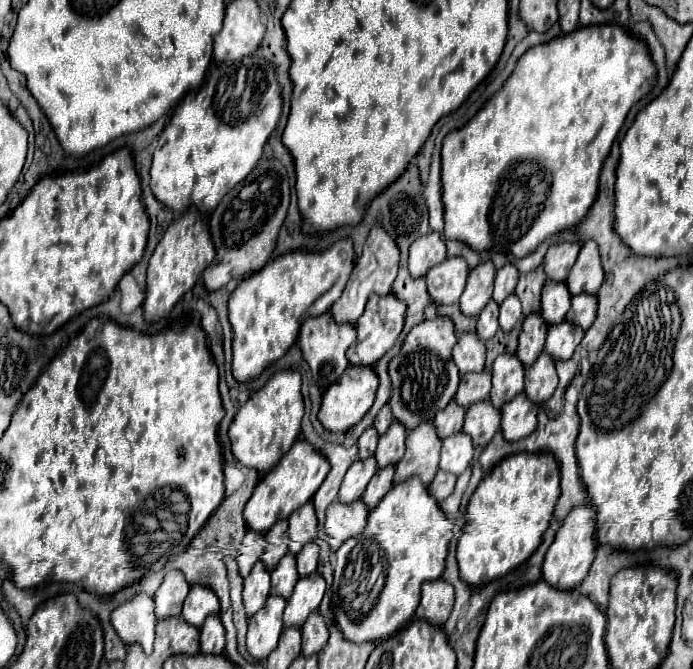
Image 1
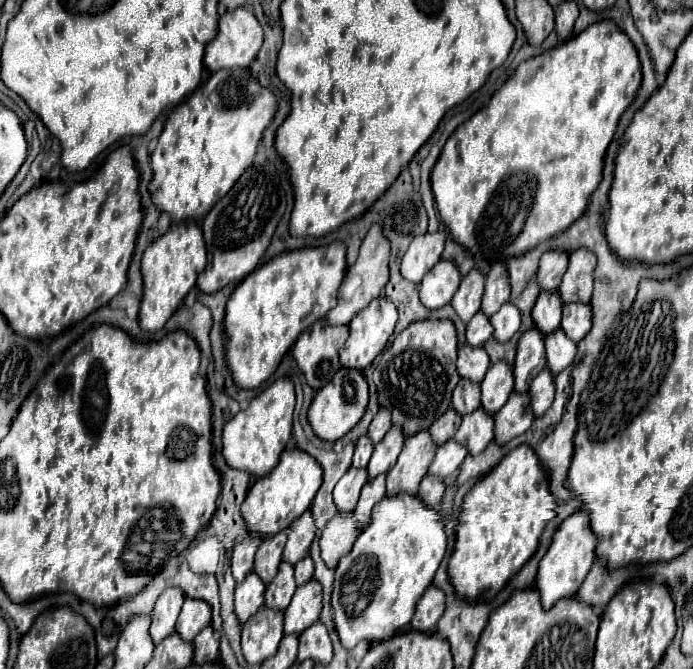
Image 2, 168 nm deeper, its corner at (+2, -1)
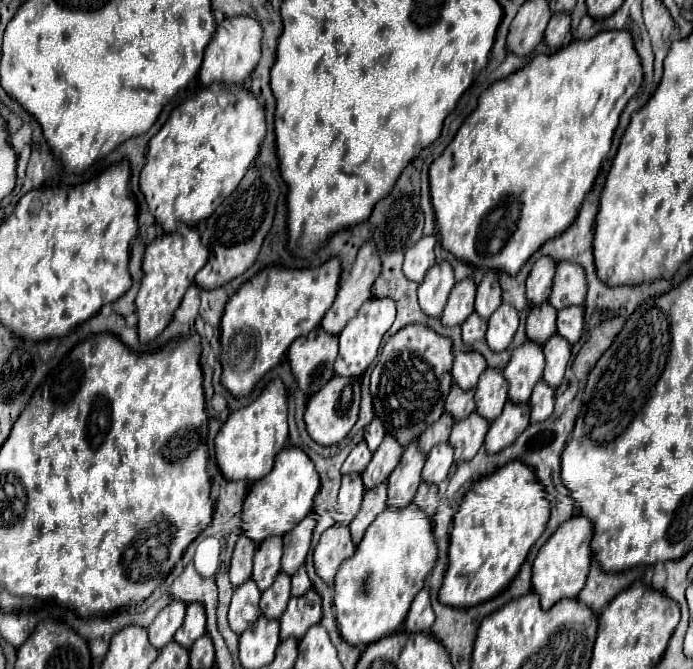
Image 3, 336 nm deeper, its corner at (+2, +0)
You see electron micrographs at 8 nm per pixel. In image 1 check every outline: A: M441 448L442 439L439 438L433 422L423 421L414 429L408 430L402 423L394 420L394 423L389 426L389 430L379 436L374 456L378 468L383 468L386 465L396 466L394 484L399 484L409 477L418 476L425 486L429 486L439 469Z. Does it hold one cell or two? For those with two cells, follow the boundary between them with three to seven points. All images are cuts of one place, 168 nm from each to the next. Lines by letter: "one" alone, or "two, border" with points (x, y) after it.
A: two, border (408, 430), (405, 433), (405, 450), (396, 462), (396, 465)

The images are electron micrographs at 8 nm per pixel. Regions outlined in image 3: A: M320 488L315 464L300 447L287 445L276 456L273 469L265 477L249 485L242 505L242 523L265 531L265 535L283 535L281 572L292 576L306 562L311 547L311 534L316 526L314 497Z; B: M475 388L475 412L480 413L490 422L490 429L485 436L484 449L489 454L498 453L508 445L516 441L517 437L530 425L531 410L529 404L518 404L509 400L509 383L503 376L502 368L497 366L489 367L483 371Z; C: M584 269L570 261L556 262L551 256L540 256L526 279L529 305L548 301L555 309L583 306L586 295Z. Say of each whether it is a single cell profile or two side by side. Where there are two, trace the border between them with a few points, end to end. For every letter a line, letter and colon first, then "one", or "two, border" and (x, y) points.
A: two, border (312, 511), (297, 524), (283, 535)
B: two, border (508, 399), (504, 403), (500, 415), (489, 421)
C: two, border (558, 262), (553, 273), (552, 288), (548, 300)

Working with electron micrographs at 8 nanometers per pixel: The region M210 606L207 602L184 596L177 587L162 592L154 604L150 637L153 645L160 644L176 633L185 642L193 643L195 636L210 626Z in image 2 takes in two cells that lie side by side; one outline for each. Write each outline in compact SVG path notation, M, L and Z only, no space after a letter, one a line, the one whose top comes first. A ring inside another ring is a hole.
M170 587L160 594L154 604L150 625L153 645L160 644L170 634L176 633L175 625L185 600L186 596L177 587Z
M186 597L175 625L176 634L185 642L193 643L195 636L210 626L210 606L207 602Z

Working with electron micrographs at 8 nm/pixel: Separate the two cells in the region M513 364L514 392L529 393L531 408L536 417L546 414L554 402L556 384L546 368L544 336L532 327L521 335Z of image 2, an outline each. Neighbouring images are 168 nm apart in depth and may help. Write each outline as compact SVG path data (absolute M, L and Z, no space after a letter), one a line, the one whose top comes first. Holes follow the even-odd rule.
M532 327L521 335L517 346L517 356L513 364L515 378L514 392L528 393L530 381L546 368L544 336Z
M547 368L533 377L528 393L534 415L536 417L544 416L549 407L552 406L556 394L554 377Z

